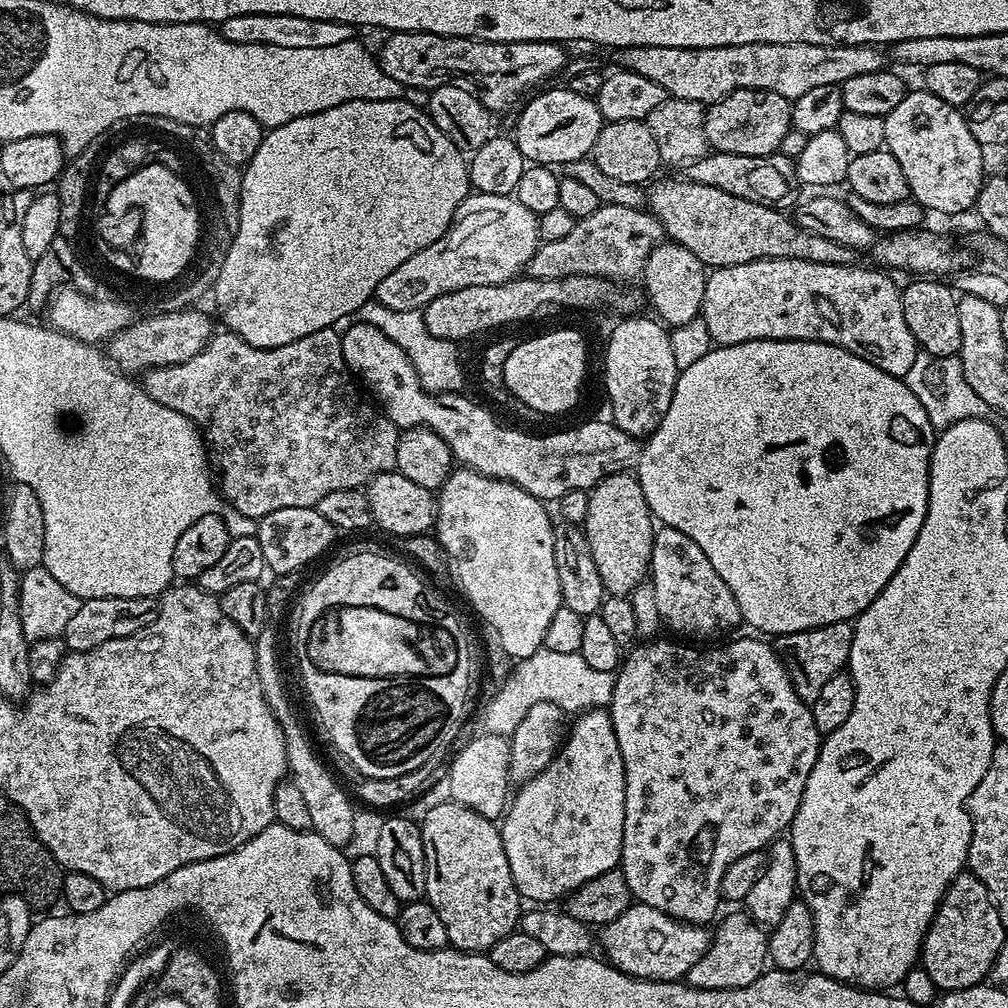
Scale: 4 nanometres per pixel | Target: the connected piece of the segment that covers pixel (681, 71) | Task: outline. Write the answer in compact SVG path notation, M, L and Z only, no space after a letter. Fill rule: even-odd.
M739 44L738 46L718 46L717 48L675 48L674 46L638 46L622 48L615 53L621 69L642 74L642 78L650 78L650 82L658 82L668 91L669 97L677 100L693 100L705 106L729 96L734 90L743 88L761 88L774 90L774 94L782 94L793 101L817 86L844 84L846 78L854 78L857 74L874 74L885 71L884 56L879 47L871 44Z

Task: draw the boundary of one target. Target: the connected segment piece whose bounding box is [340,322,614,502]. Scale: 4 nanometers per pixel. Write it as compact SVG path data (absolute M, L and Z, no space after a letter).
M352 323L347 325L348 329L343 329L340 337L348 371L368 383L367 391L373 392L371 395L375 403L391 424L400 430L434 430L434 434L444 439L453 457L463 467L473 468L475 472L499 480L509 480L511 484L526 490L526 494L545 502L559 501L562 494L575 488L591 490L613 467L614 428L607 419L588 420L577 428L568 428L565 432L548 432L545 436L531 436L516 428L503 428L482 405L475 404L468 394L425 390L402 346L390 342L390 338L386 338L386 334L374 326Z

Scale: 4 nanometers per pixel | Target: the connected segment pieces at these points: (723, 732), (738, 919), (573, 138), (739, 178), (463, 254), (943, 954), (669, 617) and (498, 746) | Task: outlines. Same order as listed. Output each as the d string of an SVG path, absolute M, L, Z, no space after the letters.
M744 636L741 640L732 640L729 644L718 645L717 648L704 648L708 646L697 646L679 639L656 640L653 644L637 643L631 649L633 652L623 657L615 673L616 685L610 715L614 734L618 738L618 750L622 750L626 778L626 818L620 864L632 895L639 903L654 906L654 910L662 910L685 924L707 925L707 920L715 914L716 907L722 904L722 876L726 874L729 866L746 854L767 849L773 840L783 837L791 829L794 814L798 814L798 806L802 802L806 778L810 778L810 770L814 770L814 762L820 753L822 734L814 726L811 707L804 704L802 698L798 698L775 647L767 639L756 639L760 640L751 640Z
M747 911L732 912L712 932L712 944L690 966L686 977L687 983L693 988L705 988L706 990L722 990L723 988L745 988L750 986L766 971L768 958L769 933L760 925L752 921Z
M567 86L539 92L531 97L533 100L521 110L516 120L514 139L524 157L532 164L545 166L563 166L585 159L591 153L592 141L598 138L602 127L602 117L595 99L574 94Z
M777 150L769 156L747 156L746 154L726 154L725 152L709 151L708 155L698 158L693 164L687 165L687 179L705 186L714 186L737 198L744 198L749 202L760 203L764 207L779 209L792 196L792 184L797 183L796 166L793 157L786 156L783 151Z
M473 191L458 206L452 225L444 229L438 242L430 242L426 250L418 250L414 258L406 258L398 270L393 270L386 278L382 278L382 282L378 282L374 293L375 303L390 306L390 310L415 312L434 302L434 298L442 298L442 294L450 294L454 290L466 290L466 286L494 286L517 279L527 269L532 255L542 243L537 221L535 214L526 210L526 206L522 206L515 195L499 196Z
M965 870L952 879L936 910L936 916L924 935L922 967L933 979L941 993L950 990L966 990L966 986L985 983L989 979L992 964L998 958L998 950L1006 938L1006 925L998 918L998 910L982 882L971 870Z
M661 527L656 532L652 543L652 567L650 569L650 584L652 580L652 596L656 599L656 612L673 628L676 633L684 638L695 638L704 642L707 636L720 636L723 632L732 632L736 627L741 627L742 621L738 602L734 602L734 594L730 594L730 586L718 578L718 570L710 566L710 558L702 554L698 542L690 542L682 530Z
M484 732L473 738L469 744L460 748L460 753L452 760L448 768L448 792L455 803L482 814L482 818L499 821L508 811L510 803L510 777L508 774L508 755L510 740L493 732Z

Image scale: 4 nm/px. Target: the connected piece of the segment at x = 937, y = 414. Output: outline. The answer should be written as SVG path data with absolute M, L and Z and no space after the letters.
M917 351L914 363L907 371L904 381L911 393L918 398L918 402L922 403L931 424L938 430L946 429L959 421L983 419L989 415L990 409L971 389L970 382L966 381L959 357Z

